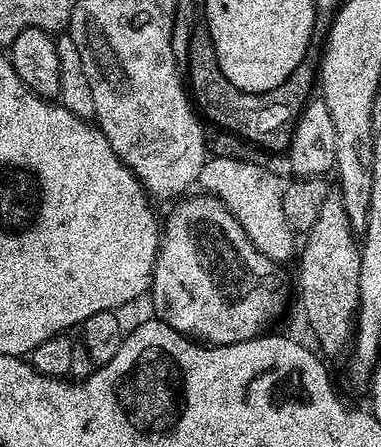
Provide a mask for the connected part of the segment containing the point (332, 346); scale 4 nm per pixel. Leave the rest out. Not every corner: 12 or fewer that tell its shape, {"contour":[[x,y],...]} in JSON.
{"contour":[[328,192],[305,234],[299,301],[314,344],[353,340],[361,255],[345,203]]}

